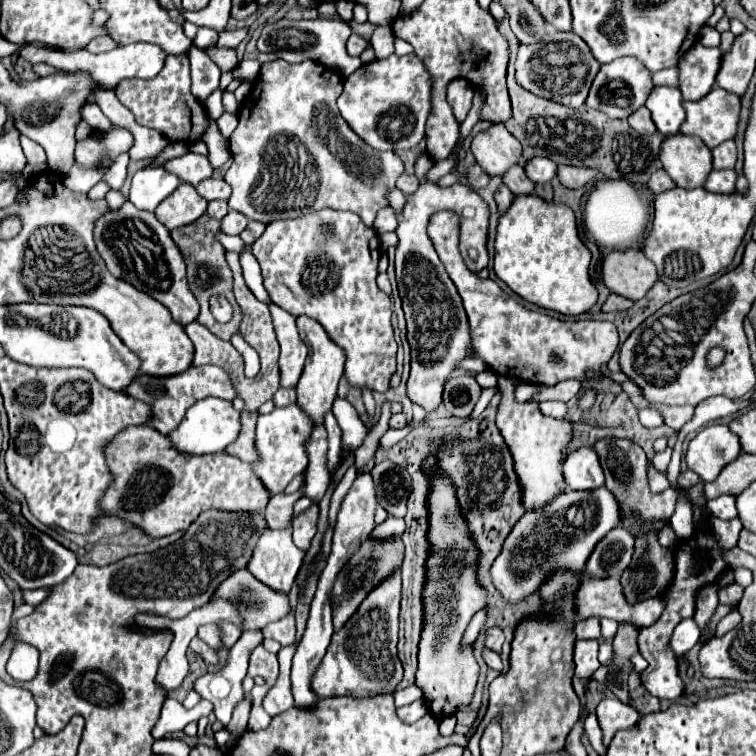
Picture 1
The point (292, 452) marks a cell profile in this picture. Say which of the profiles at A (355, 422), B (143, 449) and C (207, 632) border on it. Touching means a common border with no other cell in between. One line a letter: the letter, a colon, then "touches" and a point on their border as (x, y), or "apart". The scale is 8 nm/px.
A: apart
B: touches (259, 480)
C: apart

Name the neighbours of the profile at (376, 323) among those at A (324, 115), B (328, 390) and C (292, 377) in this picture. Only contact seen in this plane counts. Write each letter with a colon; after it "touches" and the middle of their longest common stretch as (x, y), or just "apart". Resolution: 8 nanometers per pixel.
A: touches (322, 208)
B: touches (327, 336)
C: touches (282, 308)

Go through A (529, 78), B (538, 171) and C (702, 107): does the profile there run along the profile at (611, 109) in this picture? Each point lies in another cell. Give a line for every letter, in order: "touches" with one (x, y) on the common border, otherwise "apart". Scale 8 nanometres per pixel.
A: touches (591, 83)
B: apart
C: apart

